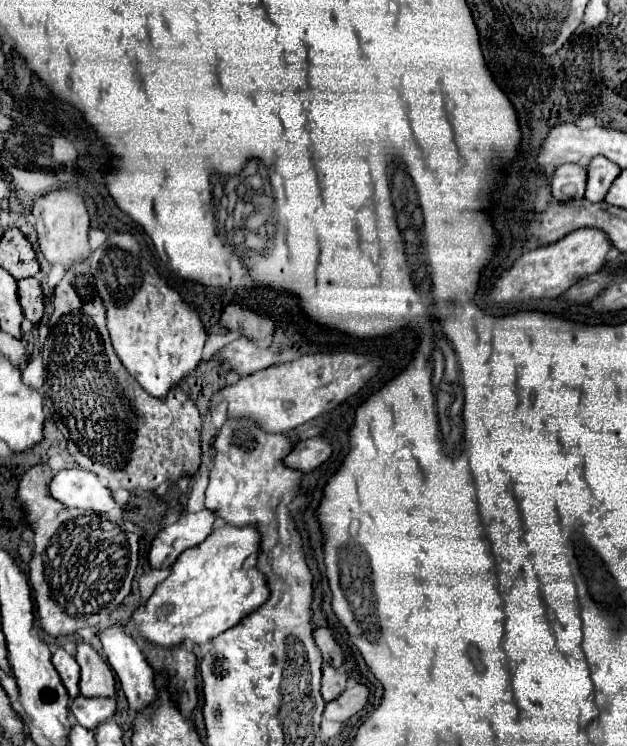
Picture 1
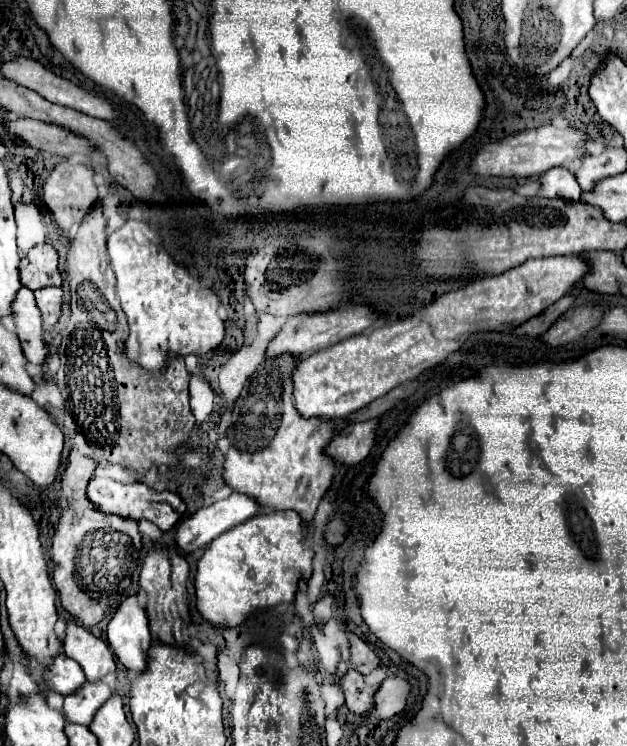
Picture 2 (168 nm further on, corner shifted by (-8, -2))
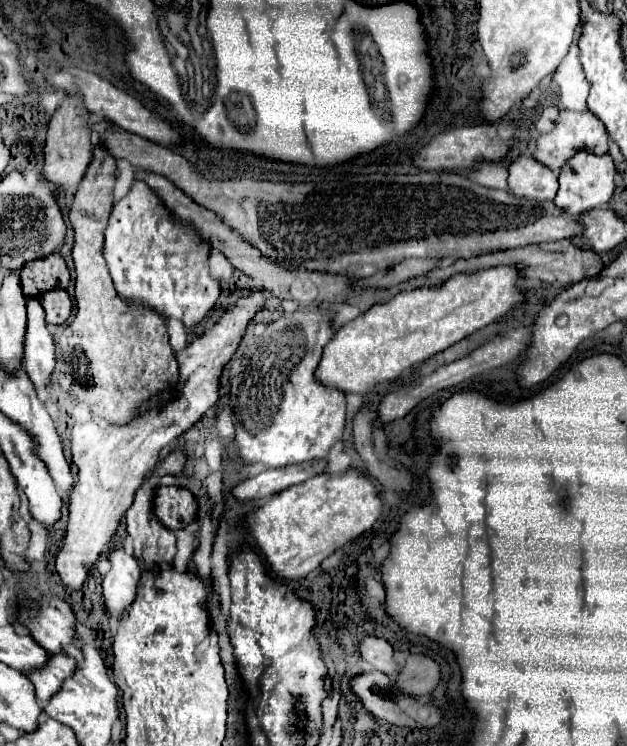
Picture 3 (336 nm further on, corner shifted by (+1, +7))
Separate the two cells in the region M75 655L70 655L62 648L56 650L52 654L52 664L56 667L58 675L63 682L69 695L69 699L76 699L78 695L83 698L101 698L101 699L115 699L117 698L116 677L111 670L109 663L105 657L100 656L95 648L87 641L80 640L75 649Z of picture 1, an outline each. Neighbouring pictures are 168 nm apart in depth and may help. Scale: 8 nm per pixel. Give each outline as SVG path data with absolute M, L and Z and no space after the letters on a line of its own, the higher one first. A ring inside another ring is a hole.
M80 640L75 657L81 668L79 695L83 698L117 698L116 677L105 657L100 656L87 641Z
M62 648L52 654L52 664L56 667L58 675L63 682L69 695L69 699L76 699L79 695L79 681L81 677L81 668L75 655L70 655Z

